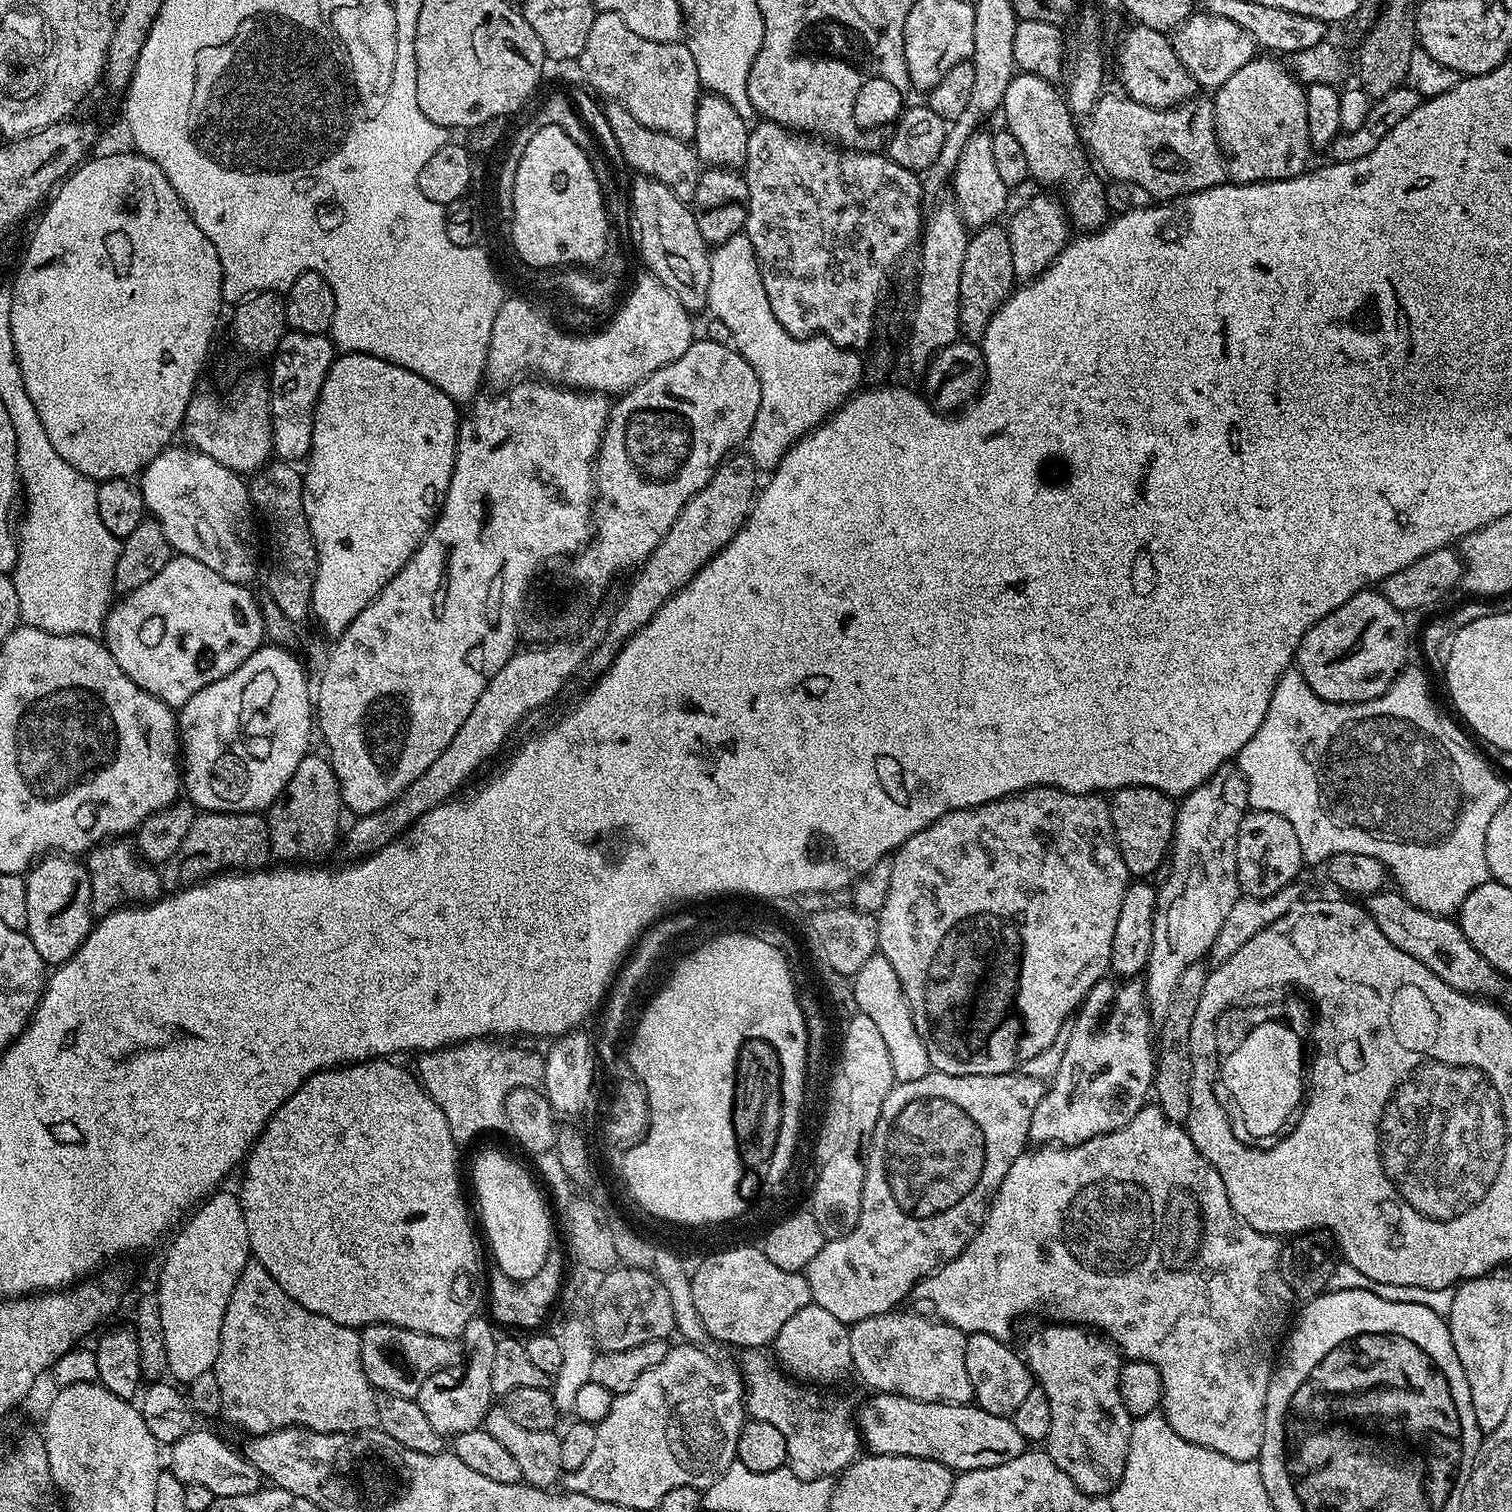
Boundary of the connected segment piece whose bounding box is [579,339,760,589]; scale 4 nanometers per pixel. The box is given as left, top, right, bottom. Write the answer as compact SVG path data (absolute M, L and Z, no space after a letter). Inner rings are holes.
M697 339L690 346L690 350L686 350L686 354L682 354L682 358L662 366L662 370L647 376L641 384L635 384L629 392L623 393L617 399L620 400L617 404L615 401L611 405L608 413L608 427L604 429L600 441L600 453L596 456L594 465L596 473L596 495L592 505L594 535L588 547L579 553L584 560L584 568L588 568L588 576L600 576L600 584L605 589L612 584L612 579L619 572L630 571L629 573L631 573L643 565L648 555L658 546L658 542L662 542L662 538L666 538L670 526L674 526L674 518L678 518L678 514L682 514L682 506L686 506L686 502L690 502L690 498L694 494L698 494L698 490L702 490L702 486L706 486L706 482L710 482L710 478L716 473L717 468L728 459L730 454L739 449L736 448L739 444L741 447L748 439L750 430L754 426L754 418L758 418L758 406L760 405L758 374L754 374L750 362L746 362L746 358L742 358L742 354L737 352L735 347L725 344L719 344L716 340Z

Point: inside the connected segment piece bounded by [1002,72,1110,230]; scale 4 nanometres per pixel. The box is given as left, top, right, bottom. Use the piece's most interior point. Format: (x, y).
(1037, 114)

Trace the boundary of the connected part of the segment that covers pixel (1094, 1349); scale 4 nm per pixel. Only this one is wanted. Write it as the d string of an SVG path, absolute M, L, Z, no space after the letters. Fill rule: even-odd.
M1049 1322L1045 1328L1040 1328L1037 1332L1032 1332L1028 1336L1028 1341L1022 1347L1022 1355L1024 1362L1031 1370L1035 1383L1046 1394L1046 1398L1050 1402L1050 1430L1048 1431L1048 1439L1046 1441L1046 1451L1048 1456L1061 1470L1068 1475L1071 1480L1088 1496L1107 1497L1114 1489L1120 1485L1122 1474L1126 1470L1126 1458L1130 1450L1130 1434L1132 1433L1132 1422L1134 1417L1126 1410L1126 1406L1122 1402L1120 1394L1120 1366L1122 1356L1114 1347L1111 1340L1103 1335L1097 1334L1095 1331L1089 1330L1084 1326L1077 1326L1067 1322Z

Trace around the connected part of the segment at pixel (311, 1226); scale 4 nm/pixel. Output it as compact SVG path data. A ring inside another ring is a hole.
M373 1058L347 1066L329 1068L323 1072L313 1072L302 1082L302 1086L298 1086L296 1093L290 1098L286 1098L284 1105L268 1119L268 1125L260 1133L260 1137L252 1146L252 1151L246 1157L246 1163L242 1168L244 1181L241 1182L240 1188L238 1187L242 1214L246 1218L246 1230L252 1247L251 1255L254 1257L255 1263L261 1264L272 1275L274 1282L278 1282L278 1286L282 1286L282 1290L286 1294L290 1294L290 1298L294 1298L294 1302L306 1306L306 1310L314 1310L314 1314L322 1314L326 1318L330 1318L330 1322L338 1322L342 1326L357 1330L365 1328L367 1324L393 1324L402 1326L406 1330L418 1330L422 1334L434 1334L438 1338L455 1340L463 1337L466 1322L470 1322L481 1311L482 1301L486 1296L486 1268L484 1272L483 1266L480 1265L480 1248L476 1245L476 1232L472 1229L472 1220L468 1217L468 1204L464 1201L463 1190L460 1189L460 1160L456 1157L458 1143L451 1136L445 1114L435 1104L434 1098L424 1088L421 1081L412 1072L408 1073L402 1065L392 1063L396 1062L388 1058Z

